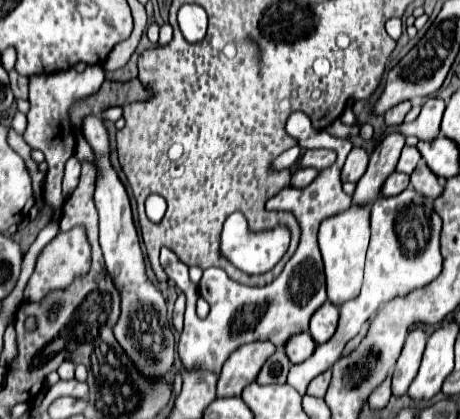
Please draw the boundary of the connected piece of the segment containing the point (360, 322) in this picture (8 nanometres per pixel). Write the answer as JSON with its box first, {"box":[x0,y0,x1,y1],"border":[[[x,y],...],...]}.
{"box":[287,187,443,395],"border":[[[407,187],[403,193],[395,195],[395,197],[379,197],[373,207],[371,207],[371,243],[367,249],[367,261],[365,261],[365,281],[361,287],[361,293],[357,299],[347,301],[345,305],[339,307],[341,311],[341,319],[339,319],[339,327],[335,331],[335,335],[323,343],[317,345],[313,357],[309,357],[309,361],[303,361],[301,365],[291,365],[289,371],[289,379],[287,383],[297,389],[301,395],[305,395],[307,385],[321,375],[323,371],[331,369],[333,363],[341,357],[345,345],[361,331],[361,327],[365,325],[365,321],[369,317],[373,317],[373,313],[387,301],[395,299],[395,297],[405,297],[407,293],[421,289],[421,285],[429,285],[443,269],[443,259],[441,259],[441,251],[439,251],[439,239],[441,239],[441,217],[437,215],[435,207],[431,205],[431,201],[427,197],[423,197],[421,193],[417,193],[413,187]]]}

